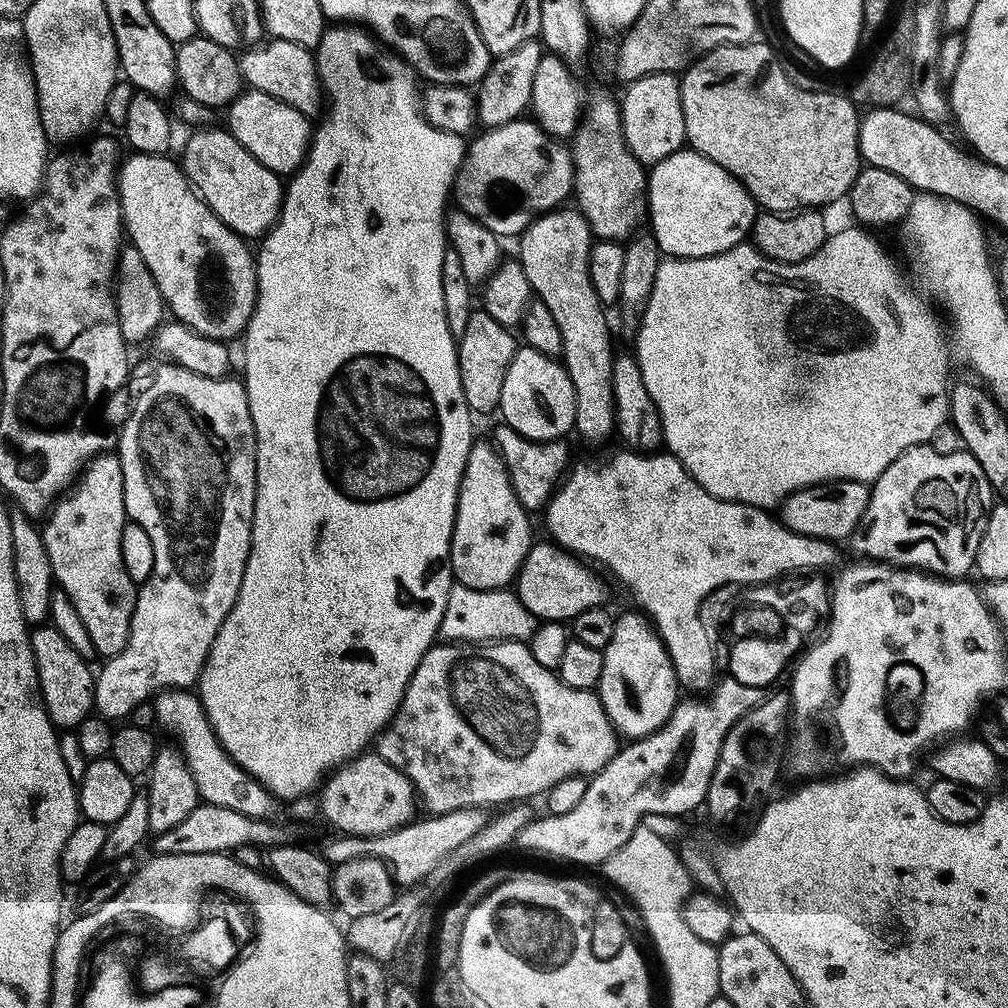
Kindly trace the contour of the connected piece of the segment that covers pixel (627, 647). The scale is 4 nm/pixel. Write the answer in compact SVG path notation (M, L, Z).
M631 611L617 617L613 637L602 650L603 668L602 678L598 685L598 695L603 702L604 712L611 719L613 727L623 737L626 735L627 739L633 740L656 732L667 722L680 700L680 687L673 662L660 640L657 629L643 613Z

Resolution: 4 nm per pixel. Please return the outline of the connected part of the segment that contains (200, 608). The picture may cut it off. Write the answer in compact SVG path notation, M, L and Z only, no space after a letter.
M160 362L152 372L152 381L140 392L140 397L132 404L132 413L124 420L124 429L118 436L118 455L124 479L124 505L128 511L127 519L131 523L142 526L154 546L154 570L150 570L150 578L139 585L136 594L136 605L130 622L128 644L116 656L107 657L103 661L104 669L95 673L96 703L95 711L108 722L120 722L131 717L134 706L151 701L157 692L170 688L188 690L200 679L200 672L208 657L210 646L214 646L214 638L234 602L238 598L238 590L242 586L242 578L246 570L248 555L252 549L252 519L254 518L254 502L256 501L256 431L250 414L250 402L239 379L227 381L228 392L220 392L221 381L202 374L191 372L181 365L171 362Z

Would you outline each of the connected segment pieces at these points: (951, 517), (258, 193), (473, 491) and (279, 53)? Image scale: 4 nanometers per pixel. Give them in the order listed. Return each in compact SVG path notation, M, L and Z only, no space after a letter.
M931 443L906 450L871 485L869 505L850 537L857 557L958 580L973 571L994 493L966 450L939 452Z
M201 127L191 134L193 136L184 144L182 167L192 187L210 206L212 213L237 236L263 237L280 217L285 189L281 177L262 166L262 162L258 162L258 158L223 127Z
M477 439L466 458L466 466L456 499L456 521L452 527L452 574L459 583L480 591L507 589L520 572L526 554L532 549L530 513L520 504L518 494L511 485L508 468L495 447L487 440Z
M271 39L259 45L253 45L245 49L238 58L237 64L240 68L241 79L253 90L260 93L269 94L280 102L285 102L288 106L293 106L303 116L314 118L321 113L324 106L323 88L320 76L317 74L316 59L313 51L304 48L300 44L295 44L289 40Z

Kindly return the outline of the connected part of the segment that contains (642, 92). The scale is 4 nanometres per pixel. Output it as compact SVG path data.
M674 72L646 74L642 78L629 83L624 88L624 97L619 97L622 130L626 134L626 142L643 166L651 166L662 162L670 154L685 147L686 118L682 118L682 90L680 76Z

